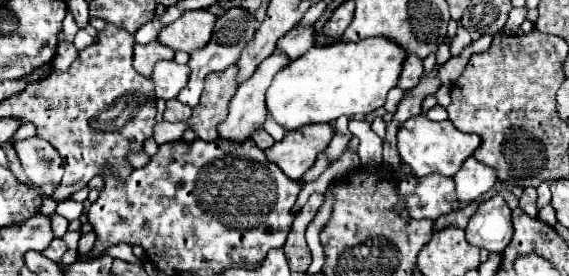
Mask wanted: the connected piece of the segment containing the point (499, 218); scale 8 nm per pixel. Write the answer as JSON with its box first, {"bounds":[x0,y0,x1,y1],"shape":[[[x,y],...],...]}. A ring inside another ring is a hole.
{"bounds":[466,196,512,252],"shape":[[[492,196],[478,206],[478,212],[466,226],[466,240],[488,252],[502,252],[512,238],[510,208],[502,196]]]}

